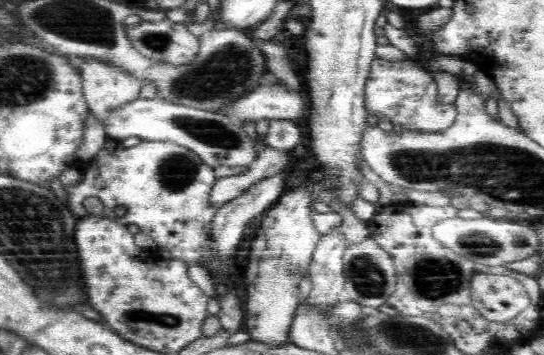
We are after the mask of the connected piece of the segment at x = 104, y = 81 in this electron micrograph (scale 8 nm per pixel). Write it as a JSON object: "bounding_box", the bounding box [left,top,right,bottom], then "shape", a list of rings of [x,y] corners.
{"bounding_box":[77,56,142,120],"shape":[[[100,56],[77,57],[81,58],[77,70],[87,106],[100,120],[107,116],[109,108],[133,100],[139,94],[142,78],[128,68]]]}

